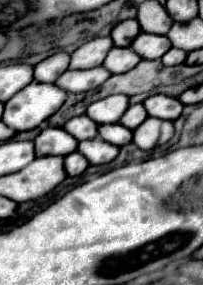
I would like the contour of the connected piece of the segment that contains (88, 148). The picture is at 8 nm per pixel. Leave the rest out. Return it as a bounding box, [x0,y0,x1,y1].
[78,138,120,164]

